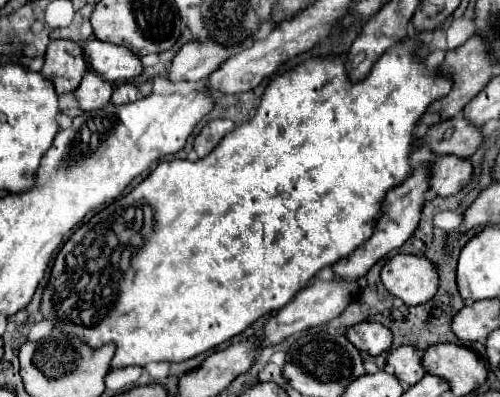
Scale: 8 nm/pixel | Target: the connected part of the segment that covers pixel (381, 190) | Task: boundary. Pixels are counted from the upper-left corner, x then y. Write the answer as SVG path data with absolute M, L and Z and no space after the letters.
M416 39L394 45L376 61L372 73L360 83L350 83L344 69L344 61L338 57L310 59L284 75L272 77L262 95L254 119L230 131L210 153L210 157L206 155L204 159L198 161L176 159L176 161L158 163L158 167L138 187L134 187L128 195L100 209L92 219L88 219L70 235L70 239L62 245L62 249L54 259L50 271L52 273L50 283L44 287L40 301L42 317L50 321L54 329L62 331L64 335L80 337L80 341L84 341L92 349L98 349L106 343L114 343L116 353L112 357L110 367L122 369L130 365L144 367L148 363L158 363L158 361L180 363L192 359L242 333L256 319L284 307L322 267L328 267L348 257L372 235L372 227L380 211L380 199L386 195L388 189L402 183L406 175L412 171L408 155L414 151L412 131L416 127L416 121L422 117L422 113L428 109L432 101L444 97L452 87L452 81L438 75L436 71L426 73L422 61L414 59L414 49L416 49Z

